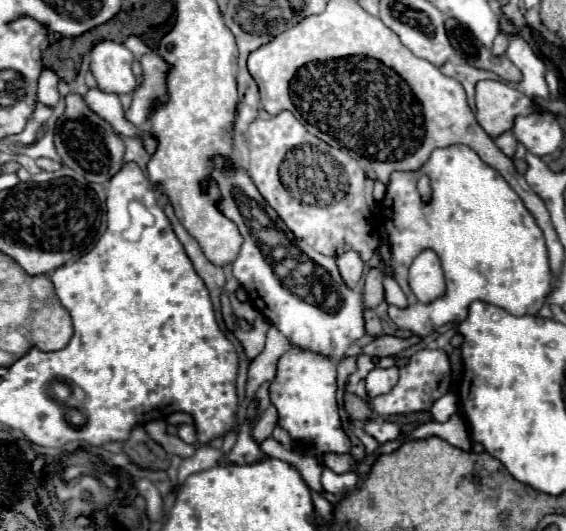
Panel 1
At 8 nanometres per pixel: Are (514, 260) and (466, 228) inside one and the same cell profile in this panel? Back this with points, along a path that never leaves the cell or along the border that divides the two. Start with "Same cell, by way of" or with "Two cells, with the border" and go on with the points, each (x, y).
Same cell, by way of (513, 251)

